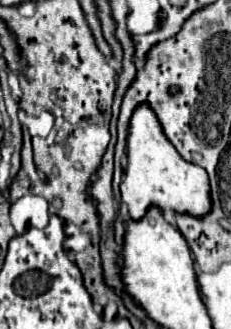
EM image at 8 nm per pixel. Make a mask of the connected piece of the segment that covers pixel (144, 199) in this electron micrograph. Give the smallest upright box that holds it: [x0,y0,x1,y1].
[121,103,211,219]

